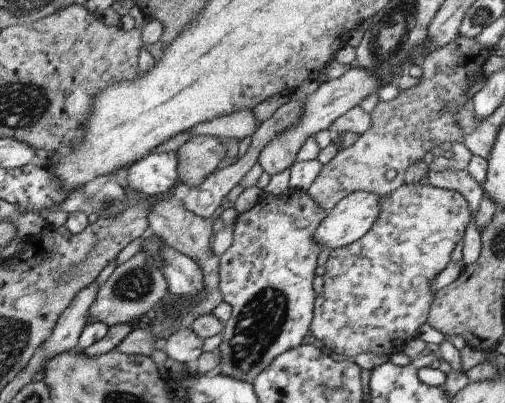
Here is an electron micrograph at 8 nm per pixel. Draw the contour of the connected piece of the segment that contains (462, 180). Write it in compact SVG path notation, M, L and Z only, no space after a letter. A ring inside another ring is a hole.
M466 170L429 172L429 184L435 188L446 188L460 193L474 216L483 191L481 185Z

